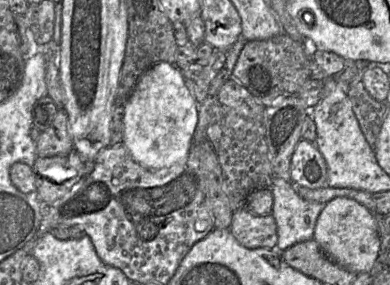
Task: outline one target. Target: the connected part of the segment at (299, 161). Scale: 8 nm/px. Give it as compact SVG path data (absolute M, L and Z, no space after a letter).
M298 142L291 157L290 176L293 184L310 189L327 186L327 165L314 143Z

